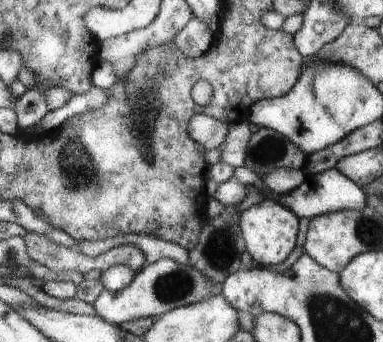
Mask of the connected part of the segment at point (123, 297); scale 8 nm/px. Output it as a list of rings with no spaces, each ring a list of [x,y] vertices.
[[[164,258],[158,260],[156,263],[145,265],[140,269],[137,272],[135,280],[124,291],[111,292],[110,290],[104,289],[103,292],[100,292],[98,298],[95,299],[93,306],[100,318],[107,321],[109,324],[119,326],[124,322],[144,317],[158,318],[161,315],[172,311],[174,308],[184,307],[190,304],[200,303],[202,300],[207,300],[208,298],[219,294],[221,290],[220,283],[212,281],[206,274],[203,274],[189,263],[179,264],[174,260]]]

